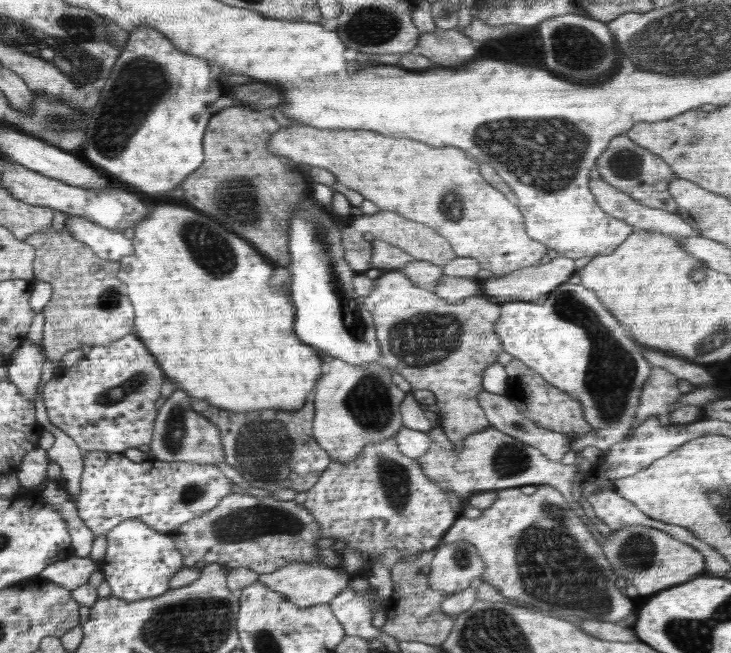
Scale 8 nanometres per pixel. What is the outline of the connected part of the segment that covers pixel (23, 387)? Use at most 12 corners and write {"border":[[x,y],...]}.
{"border":[[30,337],[12,353],[8,379],[34,406],[43,348]]}

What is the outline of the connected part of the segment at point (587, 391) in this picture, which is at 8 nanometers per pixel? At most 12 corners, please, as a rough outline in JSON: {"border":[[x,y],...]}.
{"border":[[596,293],[501,304],[503,351],[580,401],[606,451],[651,368]]}

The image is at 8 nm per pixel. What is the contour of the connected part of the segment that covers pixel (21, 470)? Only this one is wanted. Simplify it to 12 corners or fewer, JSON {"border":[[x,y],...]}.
{"border":[[47,451],[26,453],[15,470],[20,486],[36,489],[47,478]]}

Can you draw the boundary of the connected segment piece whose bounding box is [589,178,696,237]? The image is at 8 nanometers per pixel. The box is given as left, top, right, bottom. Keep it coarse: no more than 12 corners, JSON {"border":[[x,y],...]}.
{"border":[[600,179],[589,180],[604,212],[637,229],[695,234],[676,213],[644,206]]}

